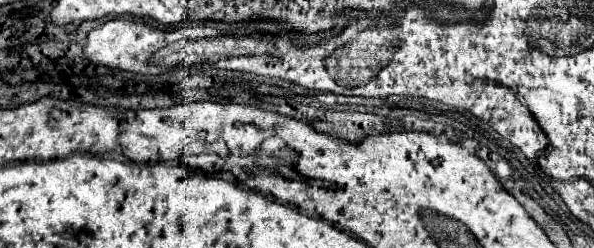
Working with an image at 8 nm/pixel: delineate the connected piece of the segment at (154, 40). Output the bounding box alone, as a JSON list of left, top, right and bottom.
[82,19,198,75]

